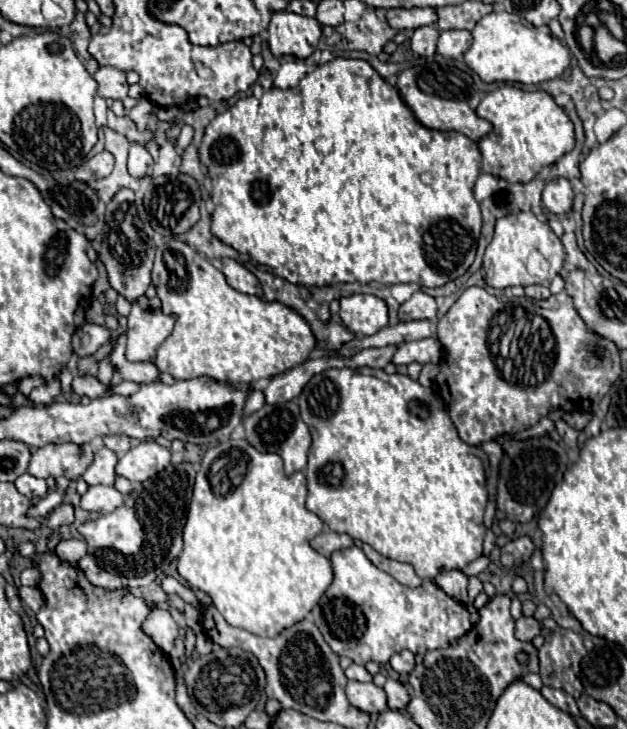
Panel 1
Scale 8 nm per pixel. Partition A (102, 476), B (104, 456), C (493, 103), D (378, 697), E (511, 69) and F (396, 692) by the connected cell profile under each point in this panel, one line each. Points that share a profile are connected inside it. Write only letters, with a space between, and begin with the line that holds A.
A B
C
D
E
F

